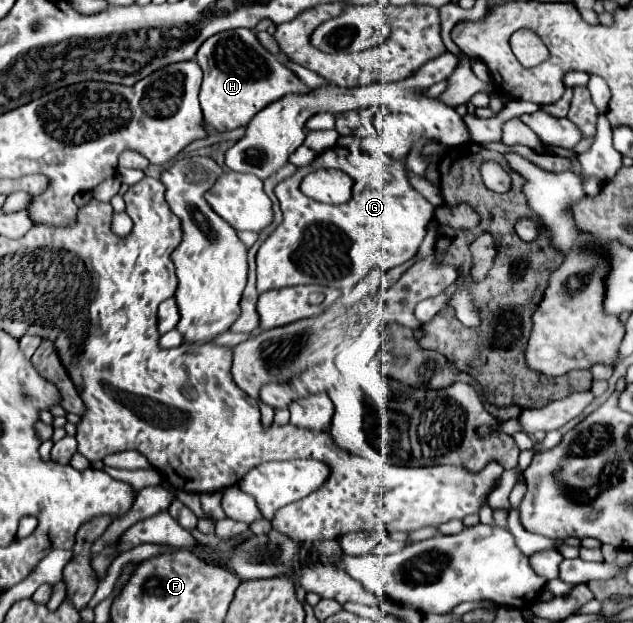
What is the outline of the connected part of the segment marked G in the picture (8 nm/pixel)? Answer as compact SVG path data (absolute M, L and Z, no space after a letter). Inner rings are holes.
M331 147L317 155L309 167L299 167L275 187L275 195L283 211L283 221L257 251L259 293L307 283L351 289L373 267L385 273L409 261L417 253L425 237L425 227L433 217L433 205L411 187L405 165L399 161L383 163L383 157L353 153L345 147ZM321 167L341 169L355 181L353 197L347 203L327 205L299 191L303 175Z

